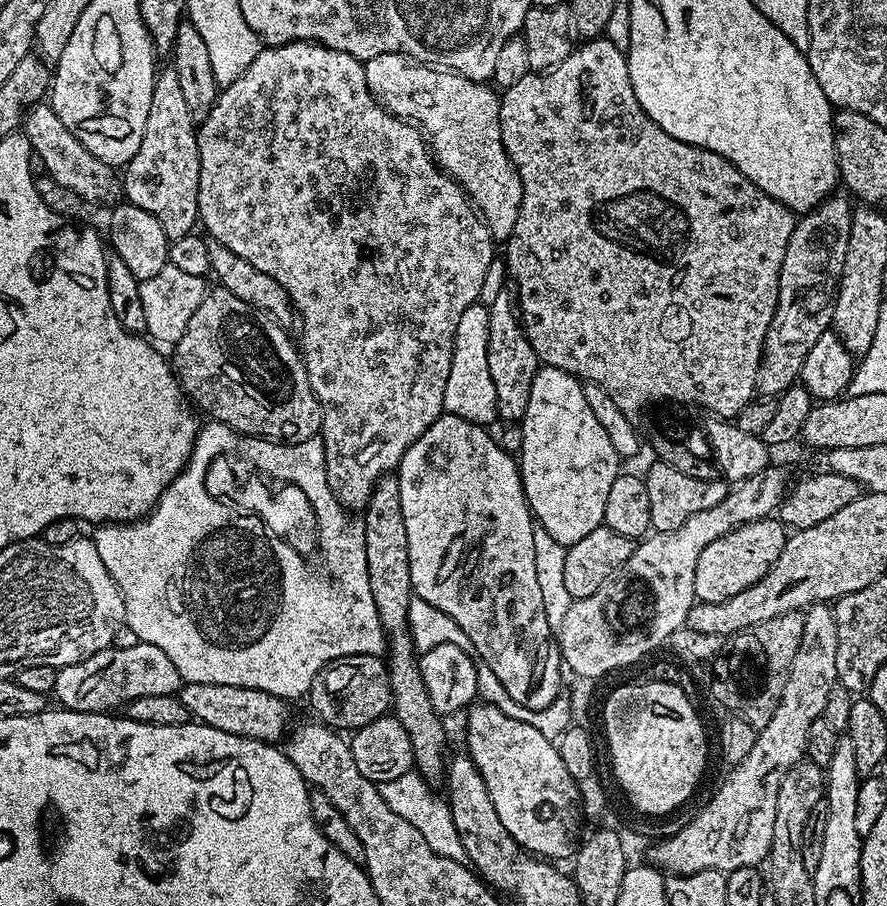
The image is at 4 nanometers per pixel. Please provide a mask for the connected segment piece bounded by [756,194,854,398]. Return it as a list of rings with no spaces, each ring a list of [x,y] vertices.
[[[833,194],[814,211],[803,213],[790,234],[790,242],[786,242],[786,254],[782,258],[780,271],[778,306],[764,339],[764,353],[756,379],[761,397],[779,397],[781,392],[797,383],[802,362],[806,362],[806,354],[810,354],[814,342],[818,342],[818,338],[832,328],[840,275],[850,246],[854,211],[853,201],[847,195],[840,195]]]

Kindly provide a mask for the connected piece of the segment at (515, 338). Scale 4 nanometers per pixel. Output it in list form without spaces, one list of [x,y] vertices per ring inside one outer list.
[[[511,291],[498,294],[492,305],[488,306],[490,316],[489,366],[497,394],[497,414],[501,421],[520,422],[526,414],[526,402],[530,402],[530,386],[534,386],[534,374],[538,361],[534,346],[524,333],[523,323],[518,315],[518,301]]]

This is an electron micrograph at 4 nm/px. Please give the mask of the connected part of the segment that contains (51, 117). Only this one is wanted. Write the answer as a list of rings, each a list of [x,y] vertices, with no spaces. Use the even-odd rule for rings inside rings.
[[[41,102],[28,109],[22,121],[22,132],[31,142],[33,153],[45,160],[46,174],[58,184],[74,190],[83,203],[108,208],[121,201],[123,183],[119,173],[90,154],[90,150],[86,150],[86,146],[82,146],[82,142],[62,125],[62,120],[49,103]]]

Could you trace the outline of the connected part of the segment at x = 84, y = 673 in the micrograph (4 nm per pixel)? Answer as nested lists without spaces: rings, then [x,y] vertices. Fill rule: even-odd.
[[[137,644],[126,649],[104,648],[98,654],[86,658],[77,664],[68,664],[59,669],[56,674],[54,696],[60,699],[59,707],[69,712],[102,712],[111,713],[113,710],[123,709],[125,704],[136,698],[151,698],[154,694],[177,695],[182,687],[178,666],[158,650],[158,646]]]

